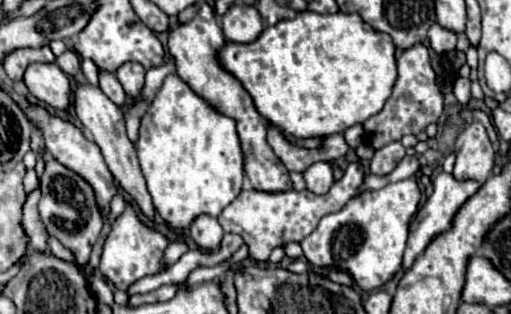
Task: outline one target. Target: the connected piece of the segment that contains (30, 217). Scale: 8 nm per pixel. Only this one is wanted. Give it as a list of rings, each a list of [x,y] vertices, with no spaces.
[[[40,187],[26,195],[20,225],[28,237],[28,249],[44,253],[44,251],[48,251],[48,233],[38,215],[38,201],[40,201]]]

